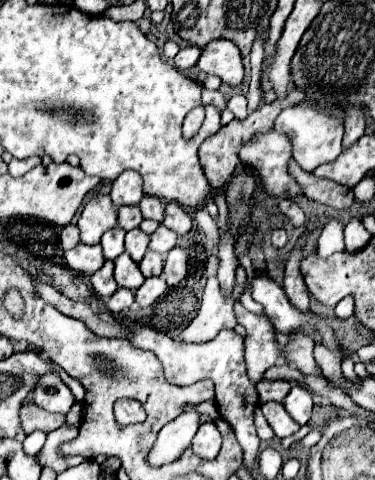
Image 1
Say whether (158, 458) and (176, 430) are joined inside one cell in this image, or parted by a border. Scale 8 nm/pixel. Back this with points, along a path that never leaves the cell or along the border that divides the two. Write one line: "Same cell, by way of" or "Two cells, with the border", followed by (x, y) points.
Same cell, by way of (169, 444)

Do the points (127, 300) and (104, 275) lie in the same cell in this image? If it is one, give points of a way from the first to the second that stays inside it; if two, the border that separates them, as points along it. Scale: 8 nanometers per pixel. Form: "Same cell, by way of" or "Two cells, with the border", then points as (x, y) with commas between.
Two cells, with the border (103, 301), (105, 299), (111, 298), (112, 294), (114, 294), (114, 292), (116, 292), (116, 290), (119, 287)

